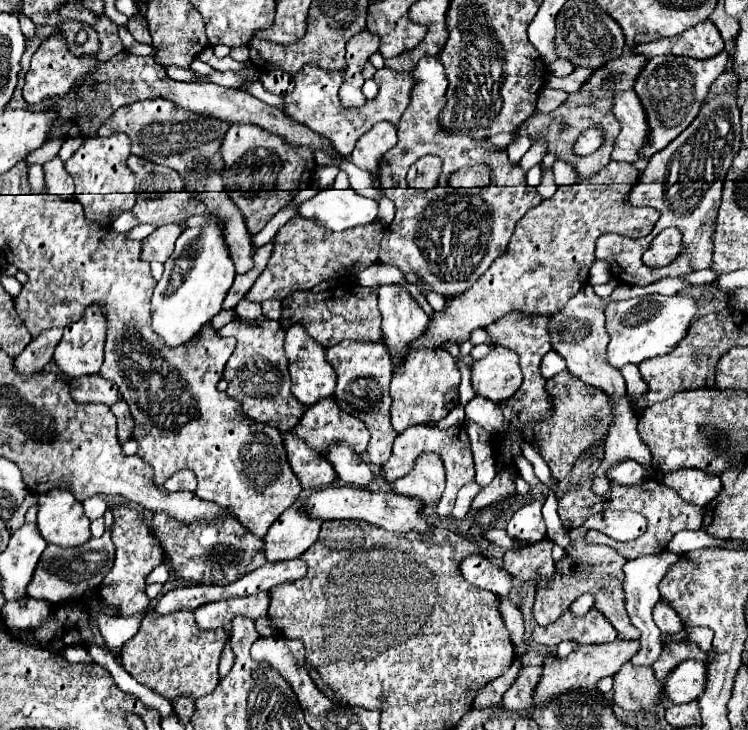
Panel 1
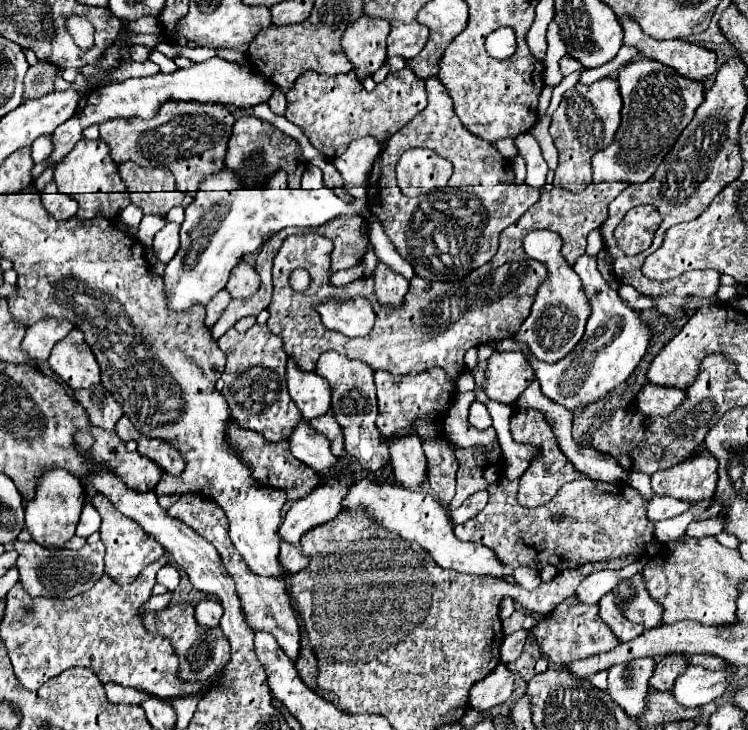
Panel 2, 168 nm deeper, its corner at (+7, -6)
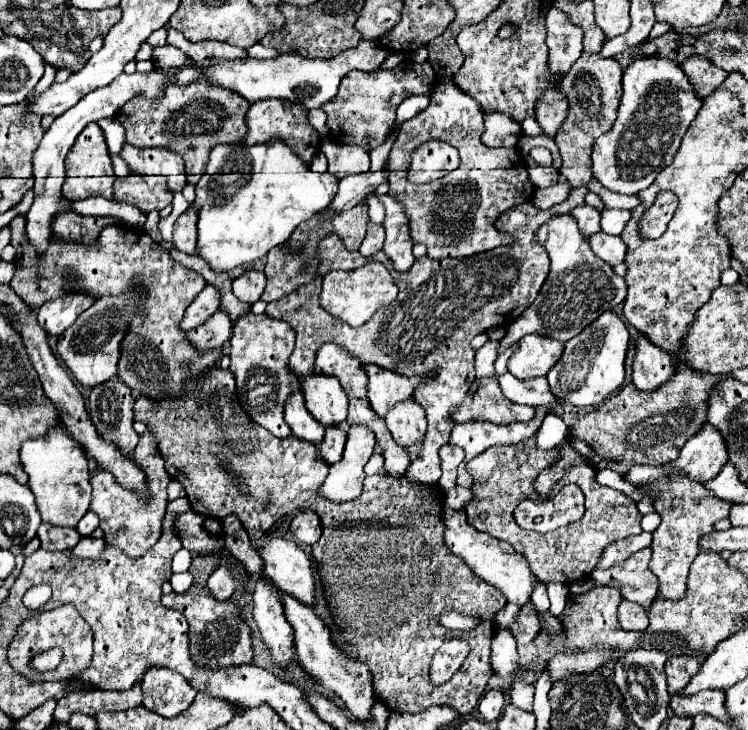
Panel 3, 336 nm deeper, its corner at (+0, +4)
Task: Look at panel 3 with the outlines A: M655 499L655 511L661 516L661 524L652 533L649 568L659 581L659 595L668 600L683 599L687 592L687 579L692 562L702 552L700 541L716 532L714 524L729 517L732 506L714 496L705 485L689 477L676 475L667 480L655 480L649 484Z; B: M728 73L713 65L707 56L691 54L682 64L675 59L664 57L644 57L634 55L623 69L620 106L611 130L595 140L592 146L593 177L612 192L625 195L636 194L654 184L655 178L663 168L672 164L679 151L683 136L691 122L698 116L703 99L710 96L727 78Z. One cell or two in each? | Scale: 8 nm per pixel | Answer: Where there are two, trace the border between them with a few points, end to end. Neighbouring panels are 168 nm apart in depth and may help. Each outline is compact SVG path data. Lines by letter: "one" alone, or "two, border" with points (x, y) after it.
A: one
B: two, border (680, 64), (682, 72), (702, 99)

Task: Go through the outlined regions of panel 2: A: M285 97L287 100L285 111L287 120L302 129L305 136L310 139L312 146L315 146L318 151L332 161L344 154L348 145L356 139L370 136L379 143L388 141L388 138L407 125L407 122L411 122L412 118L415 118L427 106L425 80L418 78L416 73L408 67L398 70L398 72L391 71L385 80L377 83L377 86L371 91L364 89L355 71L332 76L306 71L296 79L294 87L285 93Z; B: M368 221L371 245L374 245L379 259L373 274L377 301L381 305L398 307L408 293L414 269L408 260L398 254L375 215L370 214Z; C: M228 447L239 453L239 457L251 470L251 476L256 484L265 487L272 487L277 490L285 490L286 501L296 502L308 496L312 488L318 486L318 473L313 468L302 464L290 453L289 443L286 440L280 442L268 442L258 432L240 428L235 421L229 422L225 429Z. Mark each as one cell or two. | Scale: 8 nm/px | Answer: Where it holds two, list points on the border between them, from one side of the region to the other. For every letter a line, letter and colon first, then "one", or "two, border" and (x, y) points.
A: one
B: two, border (379, 261), (383, 261), (391, 269), (398, 271), (408, 281)
C: one

